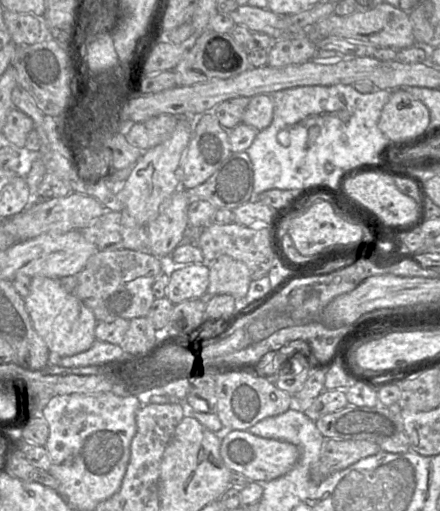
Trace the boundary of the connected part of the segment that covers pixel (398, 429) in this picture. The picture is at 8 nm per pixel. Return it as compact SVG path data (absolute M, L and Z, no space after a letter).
M348 403L341 410L321 416L315 424L325 439L368 440L377 443L382 451L391 453L404 453L410 450L401 413L396 407L386 407L380 403L375 406L357 406Z

